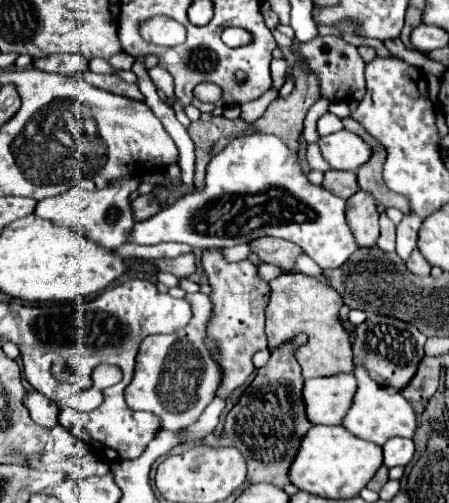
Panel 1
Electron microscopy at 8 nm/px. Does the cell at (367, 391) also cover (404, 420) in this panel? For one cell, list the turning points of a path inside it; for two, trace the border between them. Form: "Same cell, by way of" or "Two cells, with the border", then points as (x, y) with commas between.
Same cell, by way of (387, 403)

